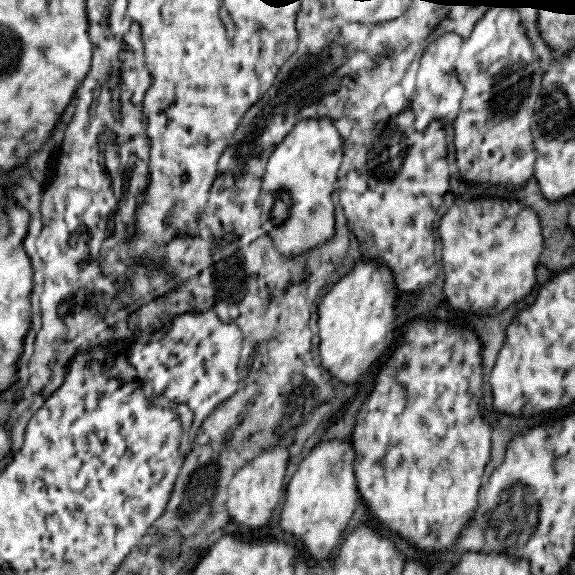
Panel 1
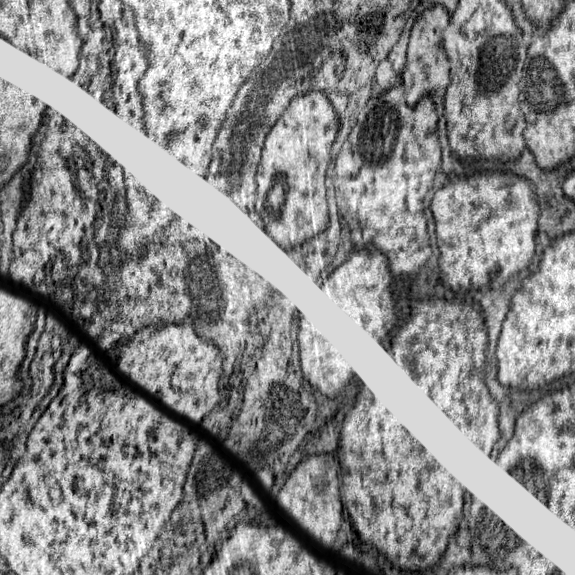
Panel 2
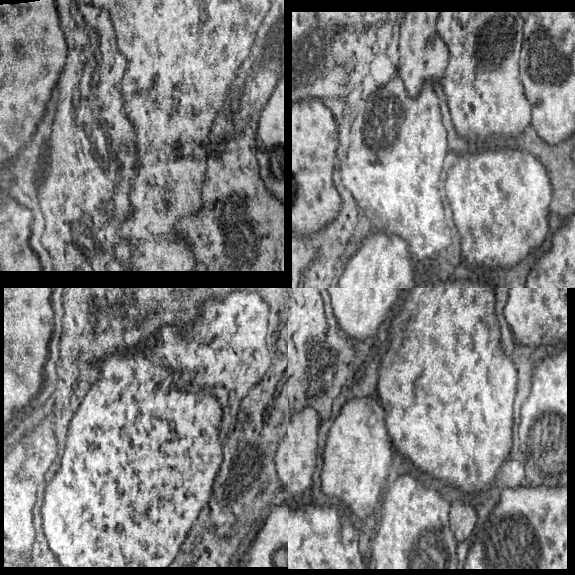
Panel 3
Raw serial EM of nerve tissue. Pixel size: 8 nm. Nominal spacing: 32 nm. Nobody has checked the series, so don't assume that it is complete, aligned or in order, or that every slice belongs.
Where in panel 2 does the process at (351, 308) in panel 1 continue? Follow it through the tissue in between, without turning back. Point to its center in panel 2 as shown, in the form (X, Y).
(356, 311)

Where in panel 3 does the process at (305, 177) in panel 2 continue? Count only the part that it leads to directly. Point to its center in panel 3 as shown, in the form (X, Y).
(300, 163)

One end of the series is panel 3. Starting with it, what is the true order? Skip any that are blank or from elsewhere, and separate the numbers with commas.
3, 1, 2

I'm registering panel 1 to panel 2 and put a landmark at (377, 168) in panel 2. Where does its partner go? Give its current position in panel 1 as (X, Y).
(387, 186)

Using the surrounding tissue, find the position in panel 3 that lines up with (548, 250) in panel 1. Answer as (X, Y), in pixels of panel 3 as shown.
(556, 196)

